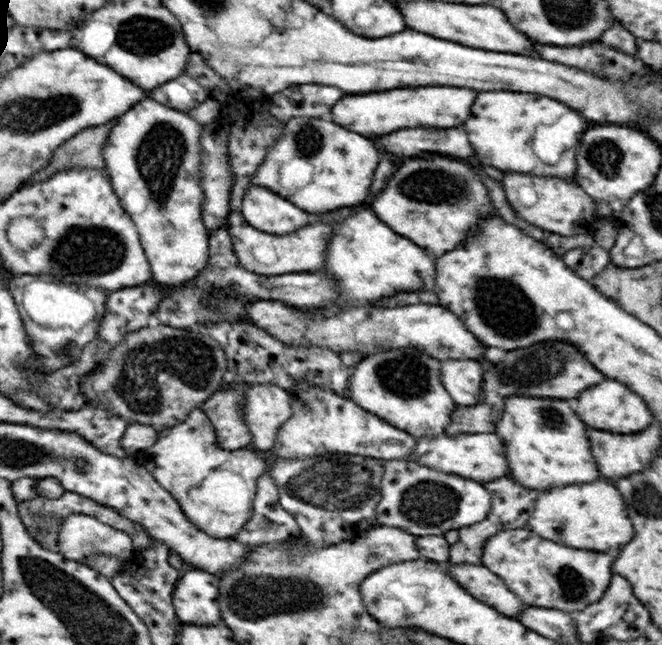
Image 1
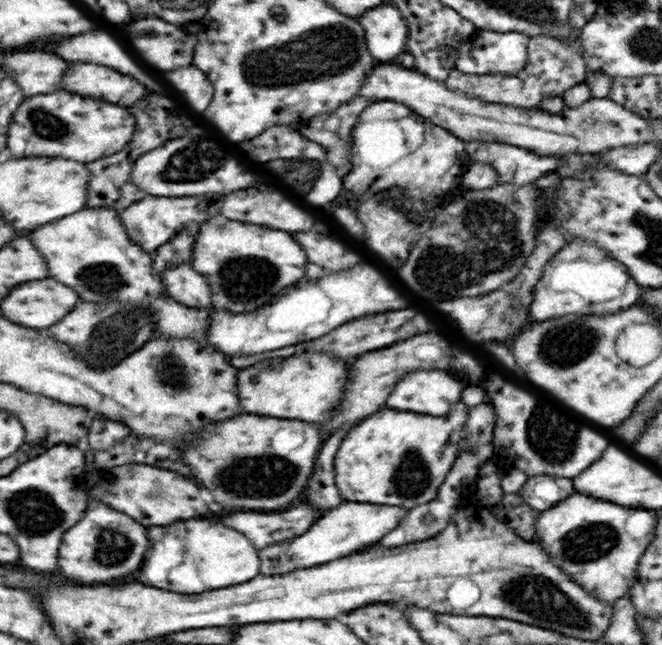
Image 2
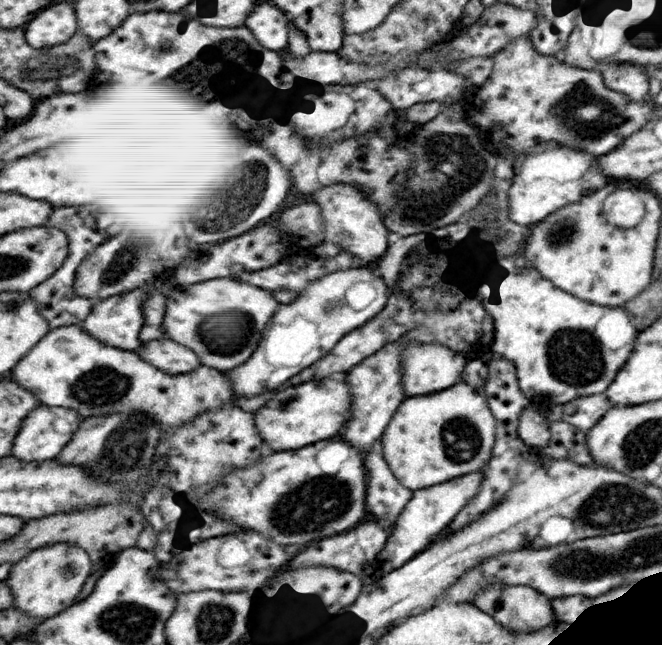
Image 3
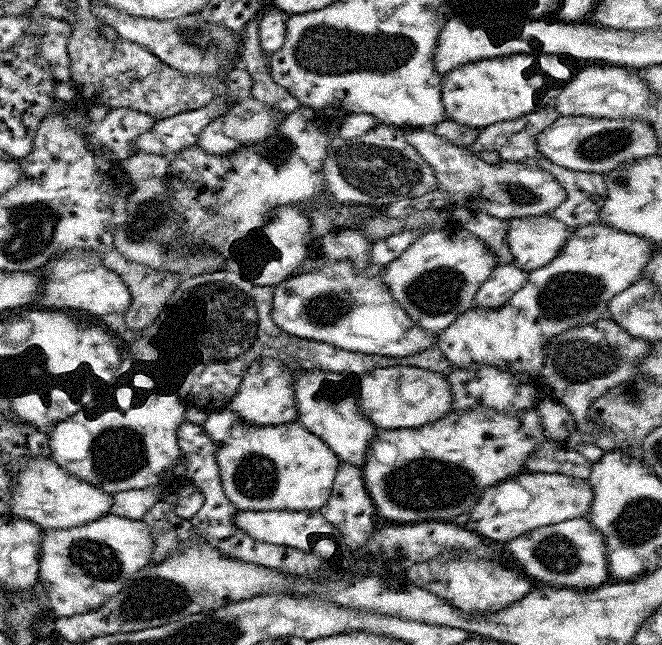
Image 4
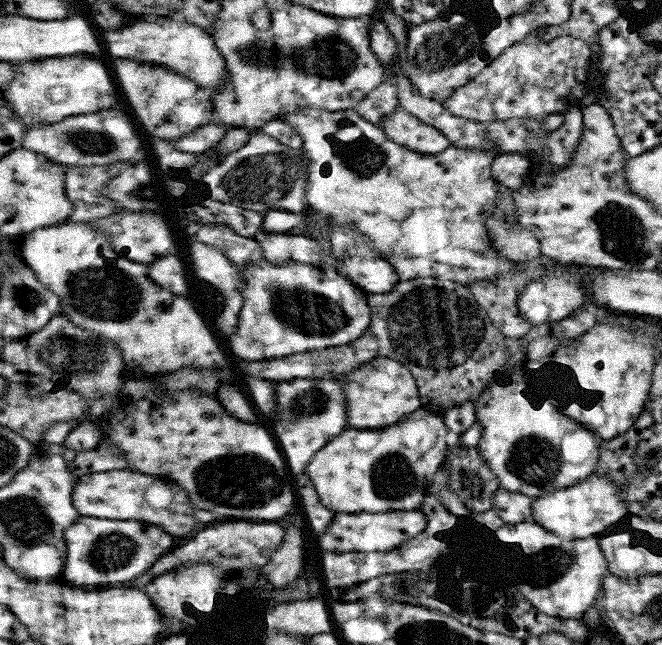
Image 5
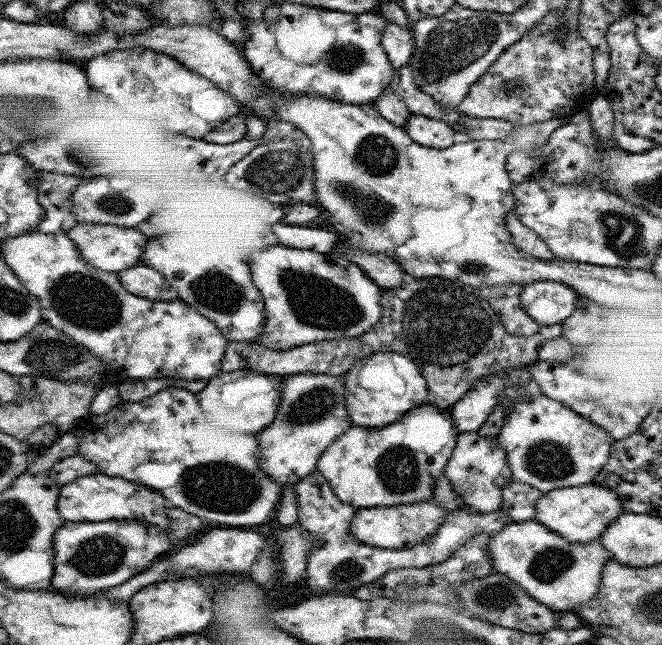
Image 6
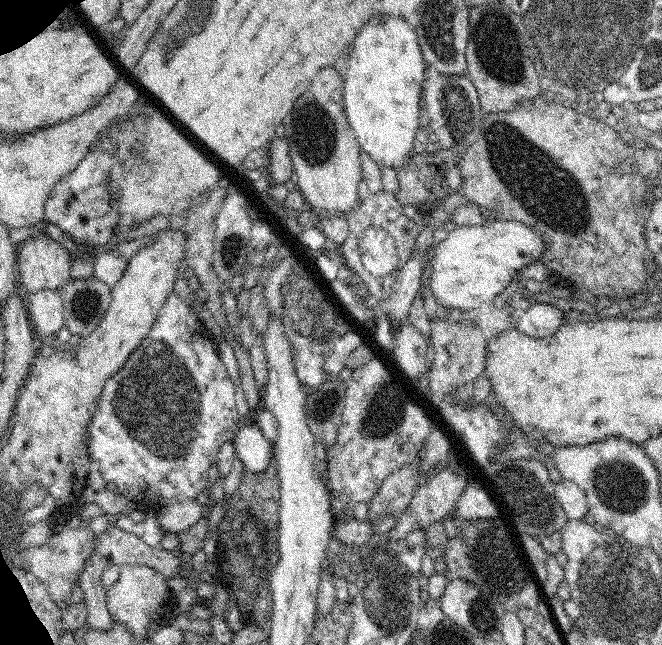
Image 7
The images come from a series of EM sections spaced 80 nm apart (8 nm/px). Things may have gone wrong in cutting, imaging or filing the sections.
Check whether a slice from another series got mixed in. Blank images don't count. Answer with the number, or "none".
7

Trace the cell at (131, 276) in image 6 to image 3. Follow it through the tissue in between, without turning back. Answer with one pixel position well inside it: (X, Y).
(167, 354)

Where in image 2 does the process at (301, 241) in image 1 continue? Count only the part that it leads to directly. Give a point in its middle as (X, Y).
(372, 377)

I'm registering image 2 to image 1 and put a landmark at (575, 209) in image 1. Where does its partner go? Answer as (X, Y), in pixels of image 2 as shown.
(130, 489)

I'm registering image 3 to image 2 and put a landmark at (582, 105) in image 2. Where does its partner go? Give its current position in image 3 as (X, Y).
(480, 13)

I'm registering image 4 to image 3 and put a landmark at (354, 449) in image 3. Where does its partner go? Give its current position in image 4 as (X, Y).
(358, 448)

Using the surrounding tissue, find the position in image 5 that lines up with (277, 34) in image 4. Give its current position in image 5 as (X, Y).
(374, 38)

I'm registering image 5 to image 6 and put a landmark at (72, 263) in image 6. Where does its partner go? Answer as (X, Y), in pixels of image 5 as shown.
(90, 257)

